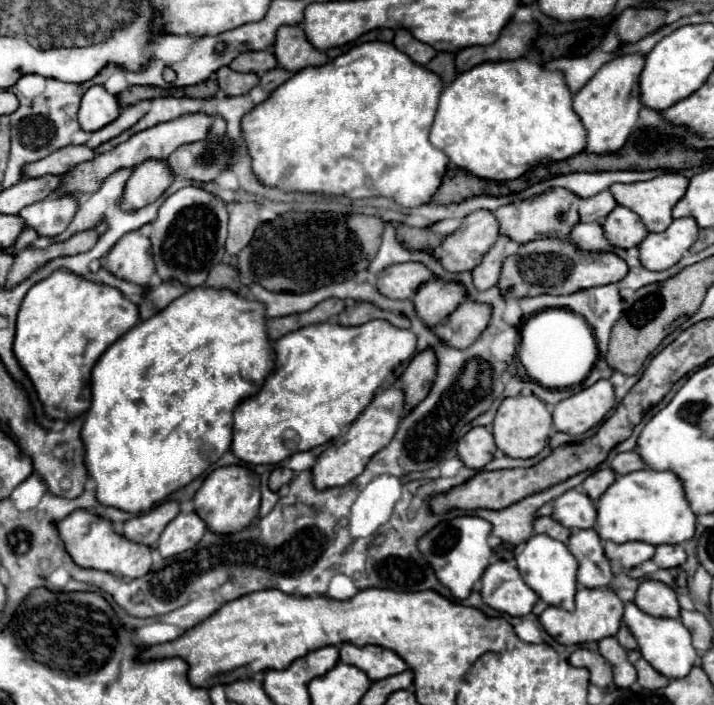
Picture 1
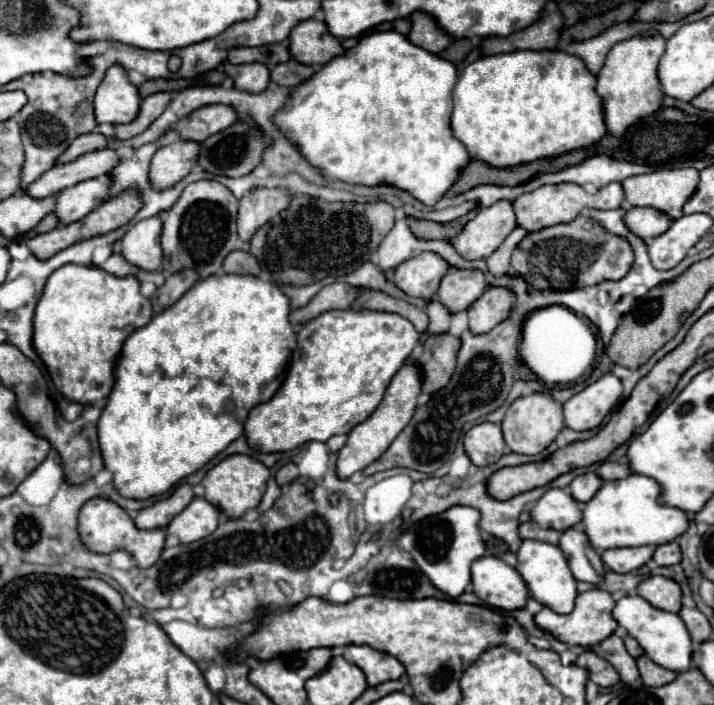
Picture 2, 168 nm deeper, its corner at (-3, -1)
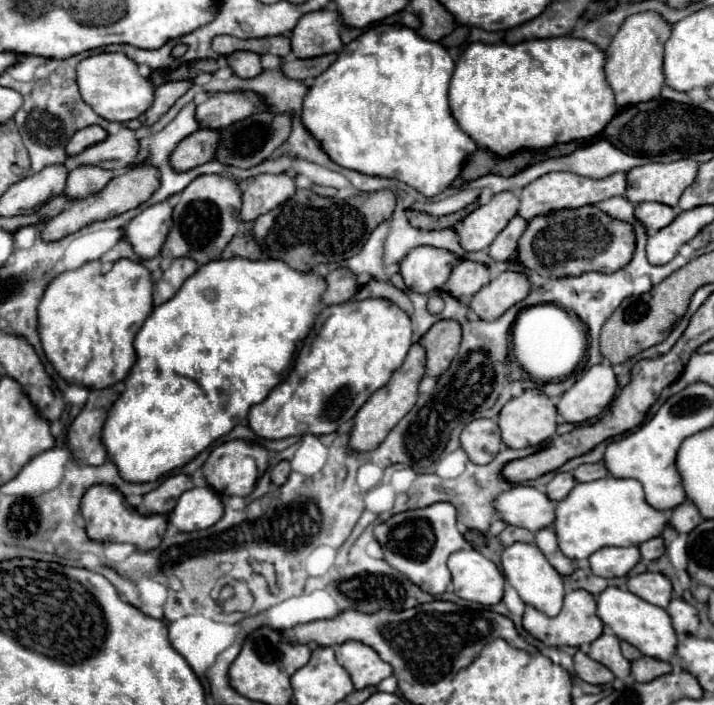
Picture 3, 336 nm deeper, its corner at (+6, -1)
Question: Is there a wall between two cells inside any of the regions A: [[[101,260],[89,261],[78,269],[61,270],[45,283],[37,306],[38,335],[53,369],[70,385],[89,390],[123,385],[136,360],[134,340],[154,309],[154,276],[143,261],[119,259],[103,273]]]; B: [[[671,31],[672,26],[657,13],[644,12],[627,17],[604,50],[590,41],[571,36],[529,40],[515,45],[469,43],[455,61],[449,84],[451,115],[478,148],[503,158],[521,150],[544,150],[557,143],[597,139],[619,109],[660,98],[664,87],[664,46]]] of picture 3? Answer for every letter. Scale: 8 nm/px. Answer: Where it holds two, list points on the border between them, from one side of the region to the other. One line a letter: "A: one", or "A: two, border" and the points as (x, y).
A: one
B: two, border (604, 50), (604, 76), (608, 87), (612, 91), (614, 104), (618, 109)

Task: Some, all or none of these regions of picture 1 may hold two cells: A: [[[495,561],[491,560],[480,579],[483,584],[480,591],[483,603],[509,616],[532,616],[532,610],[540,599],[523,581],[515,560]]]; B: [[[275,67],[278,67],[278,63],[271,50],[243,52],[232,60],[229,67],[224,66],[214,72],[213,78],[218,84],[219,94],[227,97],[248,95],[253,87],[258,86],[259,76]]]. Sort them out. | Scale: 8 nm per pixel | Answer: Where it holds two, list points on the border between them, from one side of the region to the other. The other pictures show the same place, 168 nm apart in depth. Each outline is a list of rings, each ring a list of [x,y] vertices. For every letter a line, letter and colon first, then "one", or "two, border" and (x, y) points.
A: one
B: two, border (227, 67), (241, 72), (253, 72), (258, 76)

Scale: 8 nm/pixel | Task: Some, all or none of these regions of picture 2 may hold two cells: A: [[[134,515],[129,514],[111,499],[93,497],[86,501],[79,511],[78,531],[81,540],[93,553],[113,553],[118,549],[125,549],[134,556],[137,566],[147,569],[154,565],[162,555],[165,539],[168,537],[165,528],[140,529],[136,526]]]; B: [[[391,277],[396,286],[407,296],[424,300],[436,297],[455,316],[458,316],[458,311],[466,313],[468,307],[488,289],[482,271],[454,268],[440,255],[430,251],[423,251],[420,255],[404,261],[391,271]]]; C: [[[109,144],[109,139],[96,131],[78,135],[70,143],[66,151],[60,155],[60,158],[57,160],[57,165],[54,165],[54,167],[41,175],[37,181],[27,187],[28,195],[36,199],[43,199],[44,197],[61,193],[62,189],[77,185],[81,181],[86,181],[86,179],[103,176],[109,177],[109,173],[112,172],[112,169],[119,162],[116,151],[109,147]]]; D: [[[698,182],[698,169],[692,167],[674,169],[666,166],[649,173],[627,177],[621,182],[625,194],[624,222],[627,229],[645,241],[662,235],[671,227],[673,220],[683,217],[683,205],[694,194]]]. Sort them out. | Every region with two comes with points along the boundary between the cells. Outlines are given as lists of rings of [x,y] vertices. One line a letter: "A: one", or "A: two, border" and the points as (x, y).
A: one
B: two, border (450, 265), (439, 282), (436, 296)
C: two, border (108, 146), (86, 152), (72, 160), (57, 164)
D: two, border (626, 207), (649, 206), (658, 208), (672, 220)

